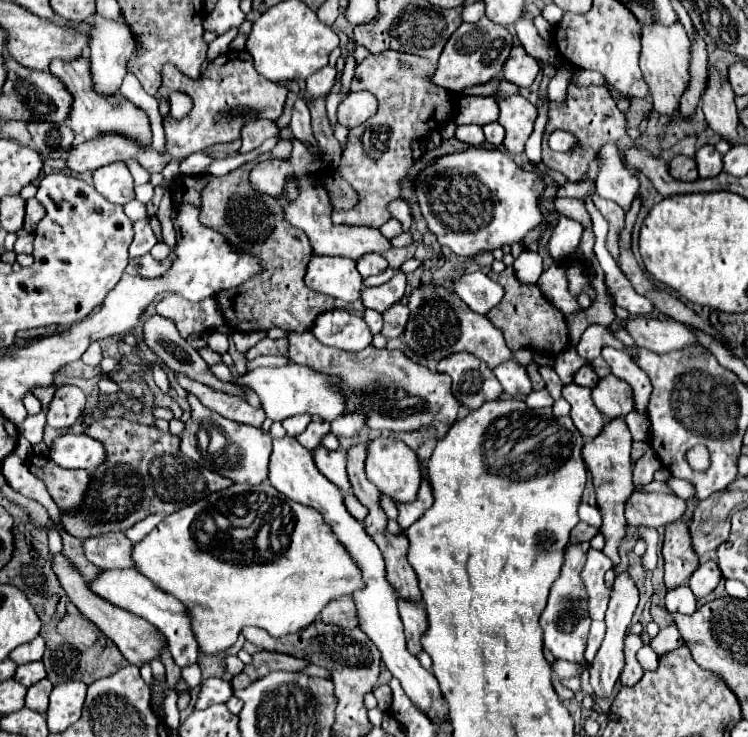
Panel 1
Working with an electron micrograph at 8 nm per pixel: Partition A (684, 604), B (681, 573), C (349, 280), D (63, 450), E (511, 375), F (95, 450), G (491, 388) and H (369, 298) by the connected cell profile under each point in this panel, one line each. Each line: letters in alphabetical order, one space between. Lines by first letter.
A
B
C
D F
E
G
H

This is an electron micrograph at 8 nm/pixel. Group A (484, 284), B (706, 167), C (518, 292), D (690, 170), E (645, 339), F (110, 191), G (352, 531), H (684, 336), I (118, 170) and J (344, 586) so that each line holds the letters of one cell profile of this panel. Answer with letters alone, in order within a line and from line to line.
A
B
C
D
E H
F I
G
J

